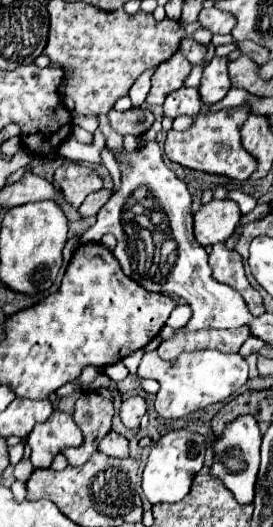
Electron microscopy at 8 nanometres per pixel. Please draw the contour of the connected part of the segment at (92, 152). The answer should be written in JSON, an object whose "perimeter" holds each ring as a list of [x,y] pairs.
{"perimeter":[[[97,129],[94,133],[94,141],[92,144],[78,143],[70,137],[59,146],[58,154],[74,162],[102,164],[100,153],[104,146],[105,137],[102,132]]]}

